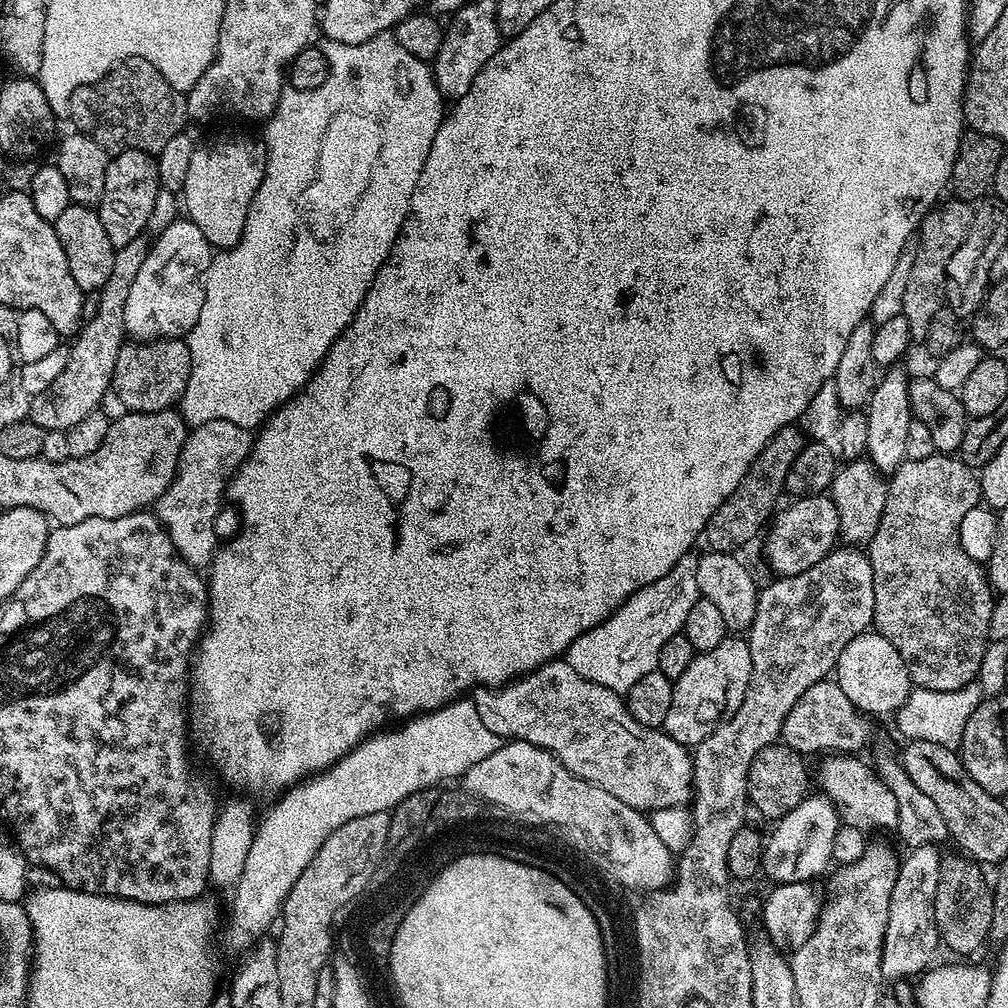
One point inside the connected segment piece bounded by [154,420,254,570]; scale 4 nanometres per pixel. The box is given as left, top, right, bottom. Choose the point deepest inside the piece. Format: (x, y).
(213, 452)

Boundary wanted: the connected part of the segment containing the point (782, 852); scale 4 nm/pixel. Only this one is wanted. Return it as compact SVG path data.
M823 794L805 796L801 804L794 806L794 810L790 810L790 814L775 821L773 828L776 829L770 834L767 833L764 841L764 863L762 865L763 875L768 875L772 882L802 884L815 881L815 876L822 875L821 877L823 877L829 871L830 865L833 863L833 861L831 862L832 851L836 848L836 835L839 834L840 828L842 829L842 821L839 814L836 813L835 804L827 796Z

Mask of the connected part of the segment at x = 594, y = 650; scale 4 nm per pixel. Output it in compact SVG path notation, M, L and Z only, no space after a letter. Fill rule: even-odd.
M695 555L683 556L670 570L670 574L662 574L662 578L658 578L658 582L650 582L650 586L642 586L642 590L635 592L622 607L616 609L614 614L610 614L606 622L574 638L574 642L568 647L566 661L574 668L575 673L589 679L590 682L598 683L599 686L606 686L619 694L627 694L630 686L638 682L638 678L657 671L660 649L674 635L683 633L686 614L690 614L694 602L701 599L696 577L696 562ZM644 608L656 608L656 610L654 614L644 616ZM646 634L654 636L652 644L654 652L638 652L638 648L642 648L638 640ZM634 652L638 658L638 666L622 664L622 660L634 658Z

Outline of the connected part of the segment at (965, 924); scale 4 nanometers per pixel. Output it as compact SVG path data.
M945 855L938 870L938 894L934 894L934 918L943 947L957 952L957 957L968 958L988 940L994 902L990 880L984 877L985 869L975 860L963 855Z

